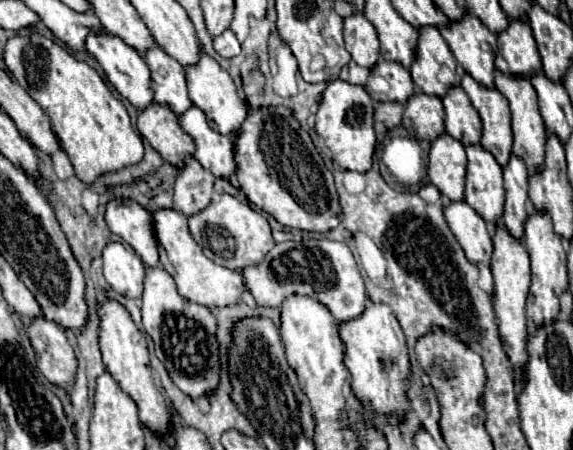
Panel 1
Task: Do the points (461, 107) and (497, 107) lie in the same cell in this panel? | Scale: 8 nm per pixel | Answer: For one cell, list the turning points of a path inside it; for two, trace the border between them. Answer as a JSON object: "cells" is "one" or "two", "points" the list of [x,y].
{"cells":"two","points":[[460,87],[465,91],[471,104],[473,104],[481,117],[481,122],[483,123],[481,145]]}

